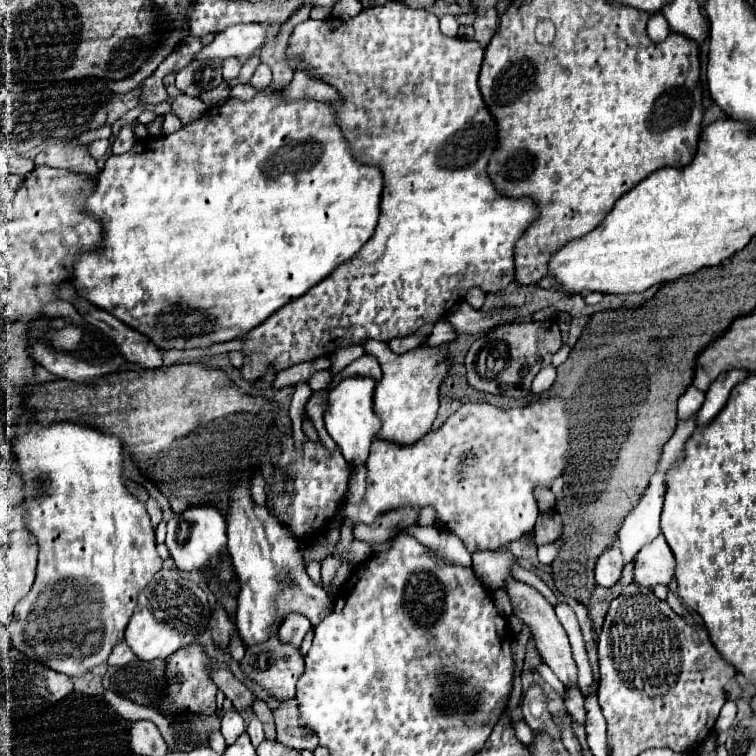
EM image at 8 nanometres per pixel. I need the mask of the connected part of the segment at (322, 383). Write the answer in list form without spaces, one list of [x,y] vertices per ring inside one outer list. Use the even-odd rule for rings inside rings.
[[[322,370],[322,372],[316,372],[316,374],[308,380],[308,386],[310,386],[314,392],[320,392],[320,390],[324,390],[330,382],[332,382],[330,372],[328,372],[328,370]]]

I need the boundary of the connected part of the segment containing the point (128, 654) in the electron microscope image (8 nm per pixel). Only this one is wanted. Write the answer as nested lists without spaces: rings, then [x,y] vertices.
[[[120,642],[120,644],[112,650],[112,654],[110,654],[110,658],[108,658],[108,664],[110,664],[110,666],[126,666],[126,664],[130,664],[132,660],[134,660],[134,654],[132,654],[130,646],[128,646],[126,642]]]

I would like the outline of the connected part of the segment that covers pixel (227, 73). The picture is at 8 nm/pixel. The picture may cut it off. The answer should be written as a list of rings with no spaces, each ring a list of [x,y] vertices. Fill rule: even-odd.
[[[226,58],[226,60],[224,60],[224,78],[226,78],[226,80],[236,78],[238,72],[240,72],[240,68],[242,68],[242,64],[240,64],[238,58]]]

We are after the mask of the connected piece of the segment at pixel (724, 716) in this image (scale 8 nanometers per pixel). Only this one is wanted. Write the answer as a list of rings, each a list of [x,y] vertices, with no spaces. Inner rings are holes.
[[[728,700],[724,704],[724,708],[722,708],[722,712],[720,712],[720,718],[716,722],[716,730],[718,732],[728,730],[732,726],[732,722],[734,722],[734,716],[736,716],[736,702],[734,700]]]

